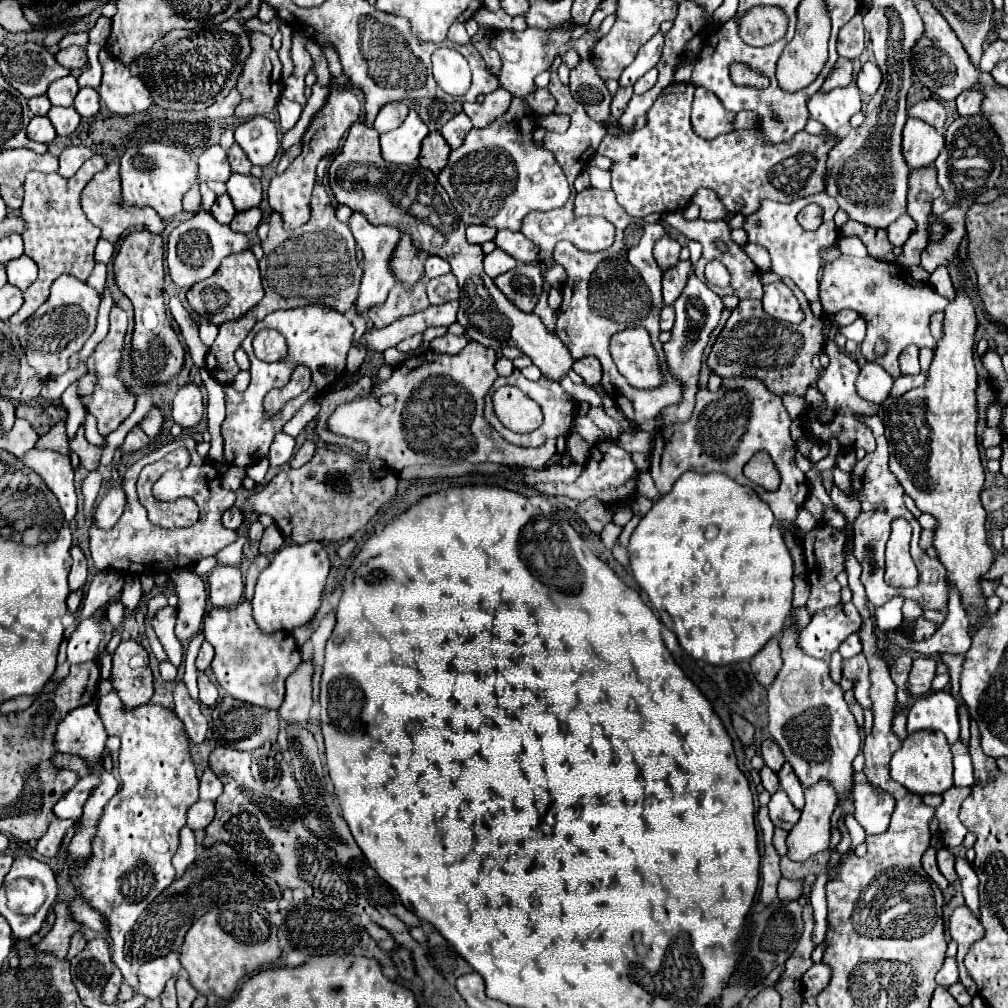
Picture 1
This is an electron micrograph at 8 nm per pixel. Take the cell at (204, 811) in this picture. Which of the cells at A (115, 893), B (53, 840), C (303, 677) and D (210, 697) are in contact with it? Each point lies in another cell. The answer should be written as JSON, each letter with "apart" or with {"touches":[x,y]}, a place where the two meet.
{"A":{"touches":[187,810]},"B":"apart","C":"apart","D":"apart"}

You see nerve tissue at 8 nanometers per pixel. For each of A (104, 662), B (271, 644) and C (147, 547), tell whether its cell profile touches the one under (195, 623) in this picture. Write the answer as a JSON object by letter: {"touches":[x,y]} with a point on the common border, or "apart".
{"A":"apart","B":{"touches":[203,618]},"C":{"touches":[179,570]}}

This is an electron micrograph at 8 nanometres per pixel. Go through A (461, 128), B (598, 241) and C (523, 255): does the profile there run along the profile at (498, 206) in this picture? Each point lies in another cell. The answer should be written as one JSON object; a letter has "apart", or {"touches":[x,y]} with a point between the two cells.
{"A":{"touches":[464,139]},"B":{"touches":[545,211]},"C":{"touches":[509,229]}}

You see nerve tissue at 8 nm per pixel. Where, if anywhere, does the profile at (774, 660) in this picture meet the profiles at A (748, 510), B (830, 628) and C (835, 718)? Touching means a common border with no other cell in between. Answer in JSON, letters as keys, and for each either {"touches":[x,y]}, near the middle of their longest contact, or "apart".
{"A":{"touches":[763,646]},"B":"apart","C":{"touches":[781,662]}}

